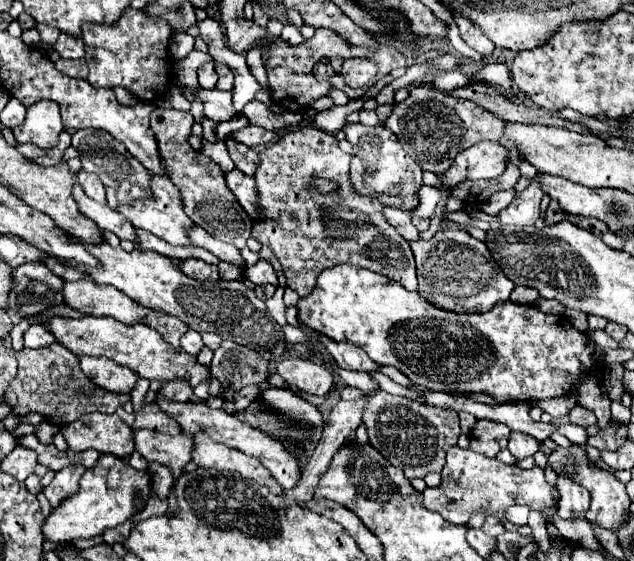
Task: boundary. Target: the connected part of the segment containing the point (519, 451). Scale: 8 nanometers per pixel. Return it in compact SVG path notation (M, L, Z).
M511 432L509 436L509 452L515 456L515 460L523 460L527 456L533 456L539 450L539 442L529 436L529 434L521 434L521 432Z

